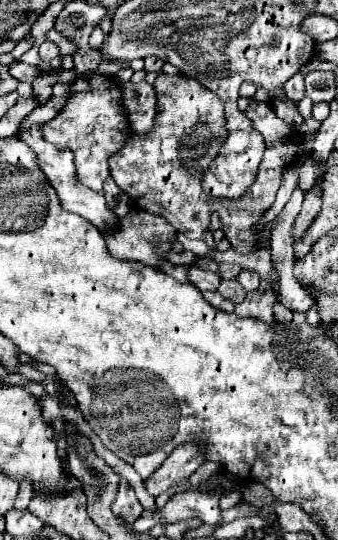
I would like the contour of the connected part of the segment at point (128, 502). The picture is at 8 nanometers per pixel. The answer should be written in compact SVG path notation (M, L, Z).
M120 479L120 487L118 487L116 499L112 503L112 513L116 513L118 517L126 519L128 523L132 523L142 513L142 505L136 499L134 489L128 485L126 479Z

